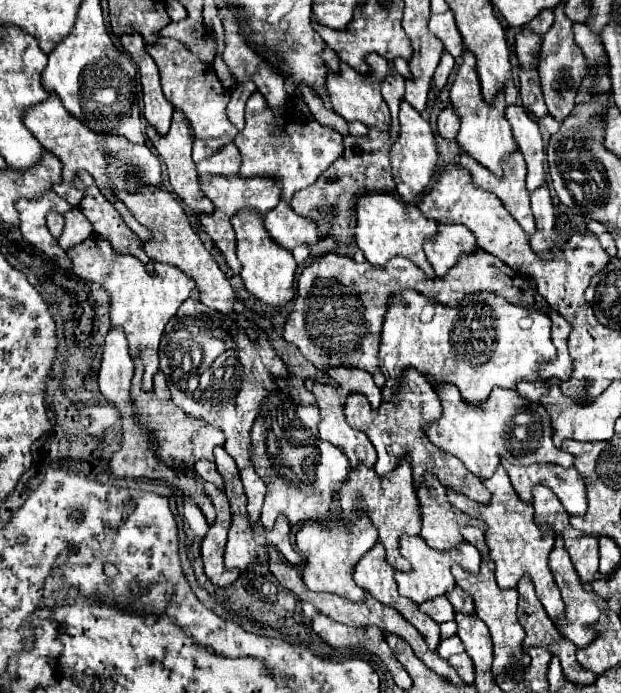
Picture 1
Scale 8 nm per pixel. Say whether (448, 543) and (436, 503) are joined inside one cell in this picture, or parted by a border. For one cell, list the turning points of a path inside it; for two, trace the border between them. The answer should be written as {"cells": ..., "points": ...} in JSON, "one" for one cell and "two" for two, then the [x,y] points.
{"cells":"one","points":[[439,524]]}

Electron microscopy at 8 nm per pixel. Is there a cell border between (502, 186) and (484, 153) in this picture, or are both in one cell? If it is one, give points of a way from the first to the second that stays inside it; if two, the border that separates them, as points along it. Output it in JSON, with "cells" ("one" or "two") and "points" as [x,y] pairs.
{"cells":"two","points":[[460,148],[497,176],[503,175],[502,163],[517,150]]}

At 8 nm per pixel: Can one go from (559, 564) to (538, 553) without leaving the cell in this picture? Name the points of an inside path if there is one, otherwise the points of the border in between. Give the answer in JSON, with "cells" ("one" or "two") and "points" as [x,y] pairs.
{"cells":"two","points":[[555,534],[555,543],[549,556],[548,567],[554,576],[554,581],[560,590],[561,598],[565,605],[561,618],[555,622]]}

